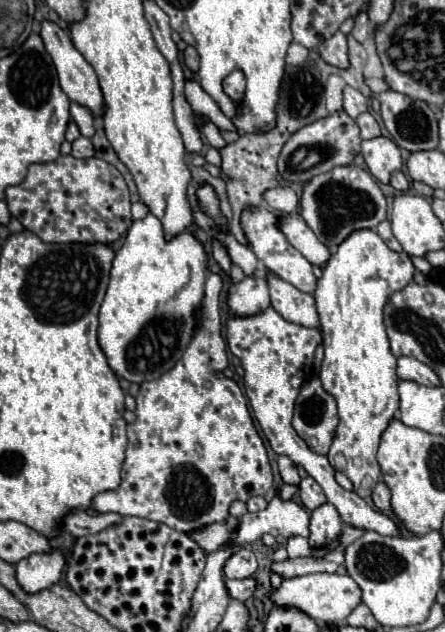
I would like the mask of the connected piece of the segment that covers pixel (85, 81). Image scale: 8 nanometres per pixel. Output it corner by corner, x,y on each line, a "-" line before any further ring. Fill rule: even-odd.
41,20
39,36
43,38
45,50
49,52
51,60
53,60
53,64
57,68
59,84
61,84
63,92
69,96
69,100
87,106
93,114
101,114
103,112
103,96
101,96
101,88
99,88
99,82
97,82
97,74
95,74
93,66
75,50
69,34
59,24
49,22
49,20

